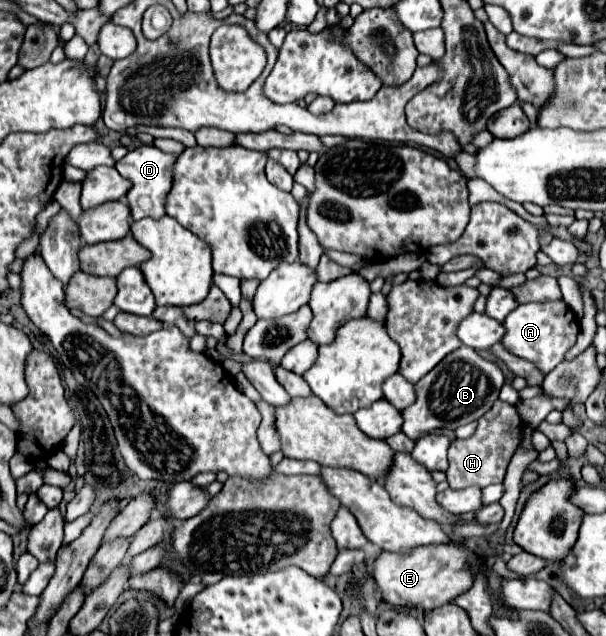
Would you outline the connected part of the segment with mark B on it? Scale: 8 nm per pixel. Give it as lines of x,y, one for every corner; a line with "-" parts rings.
462,345
460,349
444,357
444,361
440,361
440,365
432,369
432,373
424,375
414,385
416,401
414,405
402,411
404,417
402,431
412,441
416,441
438,429
456,431
460,425
478,421
488,409
492,409
502,385
504,385
502,371
494,363
482,359
474,349

